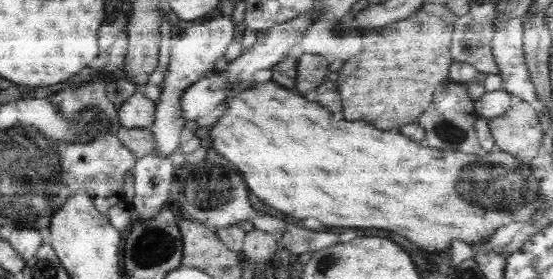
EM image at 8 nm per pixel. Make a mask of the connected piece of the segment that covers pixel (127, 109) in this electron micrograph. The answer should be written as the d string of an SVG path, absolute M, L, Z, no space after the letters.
M137 87L135 93L117 109L119 124L129 129L149 128L156 118L156 105Z

